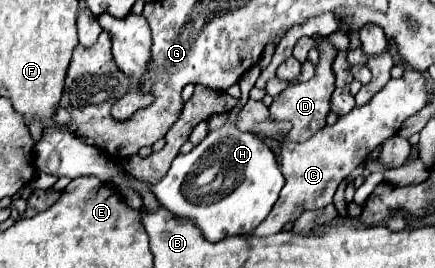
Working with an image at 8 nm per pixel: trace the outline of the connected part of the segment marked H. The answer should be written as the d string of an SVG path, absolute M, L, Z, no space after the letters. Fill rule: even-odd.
M256 64L239 80L243 92L241 102L231 112L227 124L221 130L209 132L207 138L189 154L179 154L173 160L169 172L157 184L145 182L161 206L175 216L191 220L209 242L219 242L227 236L251 234L271 212L279 198L279 190L285 184L275 154L261 142L261 138L235 128L237 112L249 98L247 92L256 83L260 73L261 68Z

